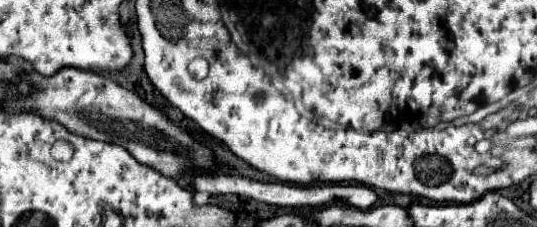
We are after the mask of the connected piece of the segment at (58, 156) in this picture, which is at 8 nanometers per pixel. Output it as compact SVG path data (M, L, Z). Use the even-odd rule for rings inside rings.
M57 139L53 145L51 145L51 157L57 161L57 163L67 163L67 161L71 161L73 159L73 153L75 153L75 149L73 149L73 145L69 143L69 141L65 141L65 139Z

